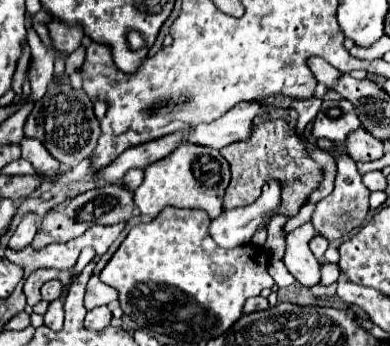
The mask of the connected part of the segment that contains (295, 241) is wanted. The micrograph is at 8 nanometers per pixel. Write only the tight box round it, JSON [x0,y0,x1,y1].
[283,222,321,288]

